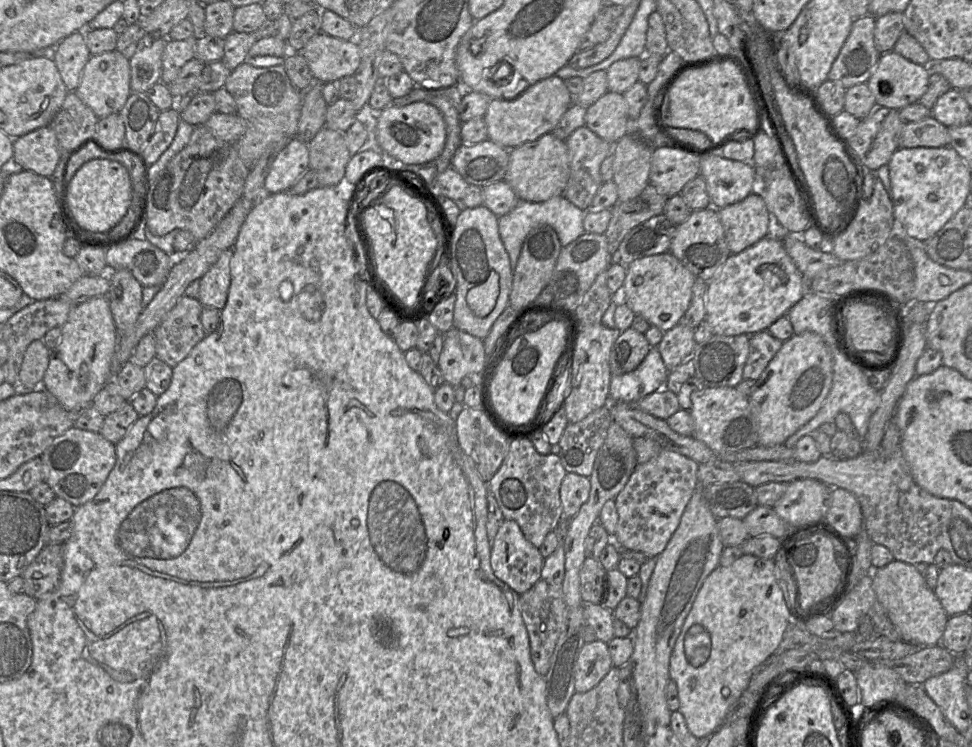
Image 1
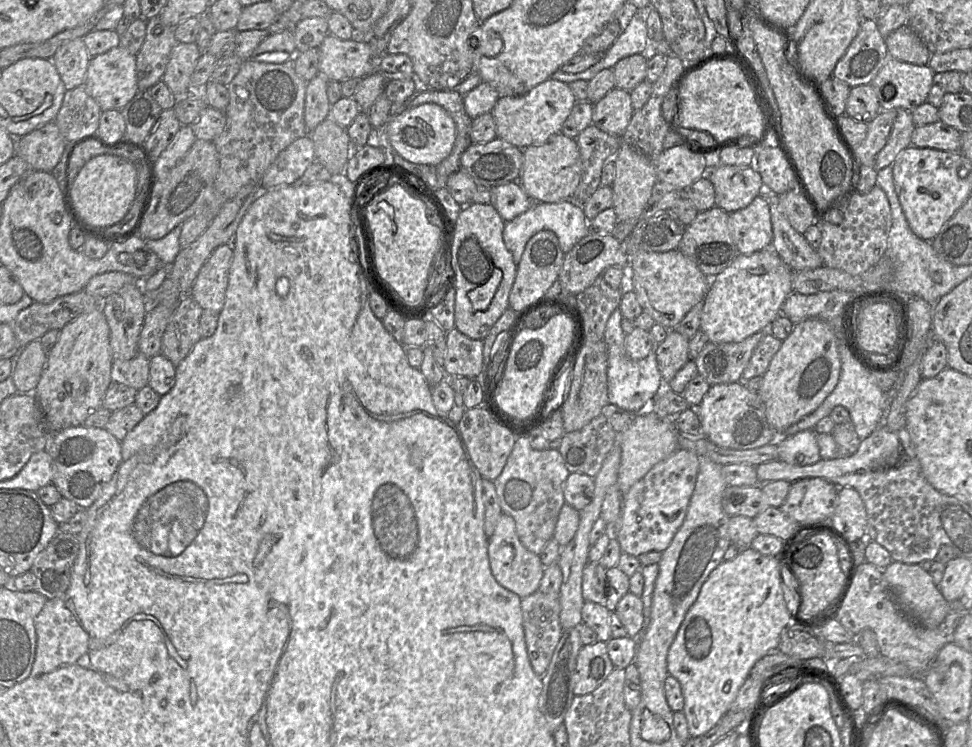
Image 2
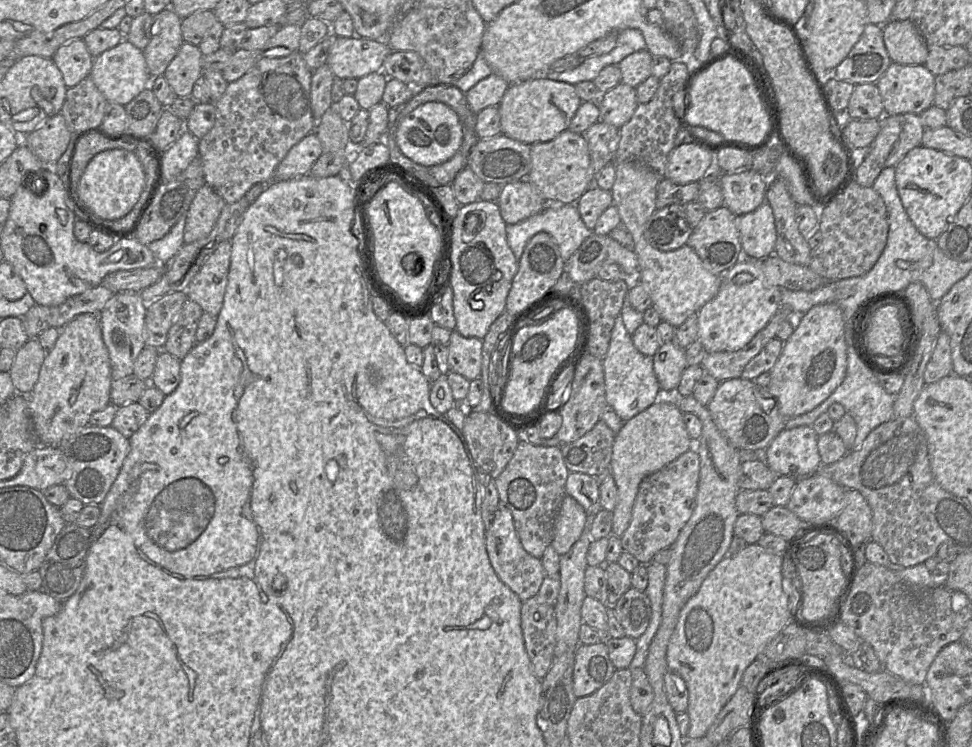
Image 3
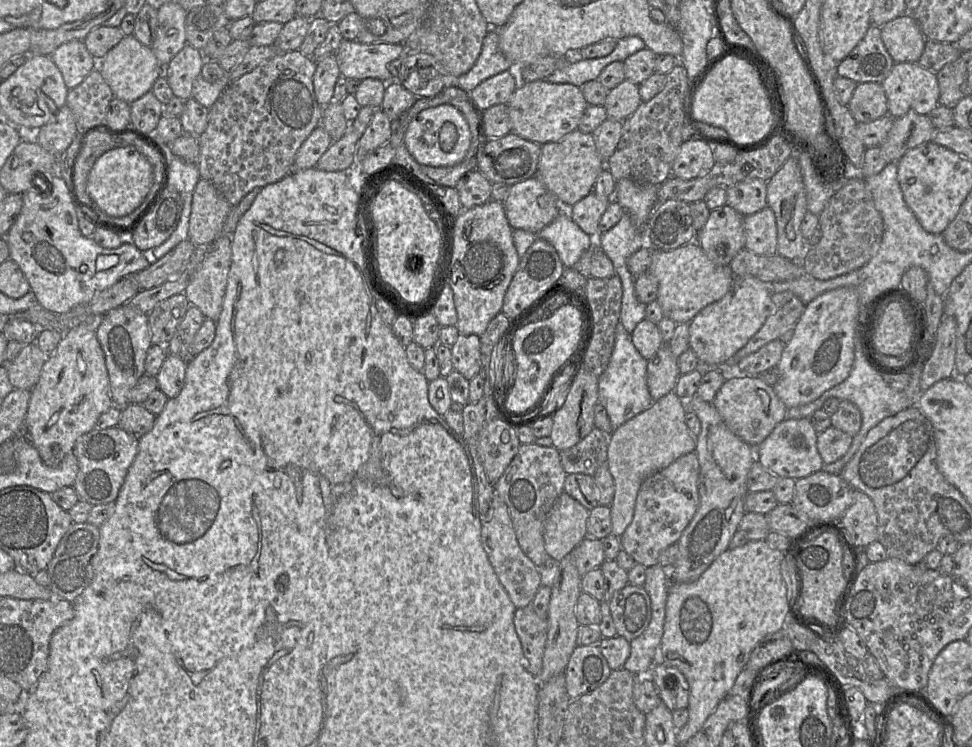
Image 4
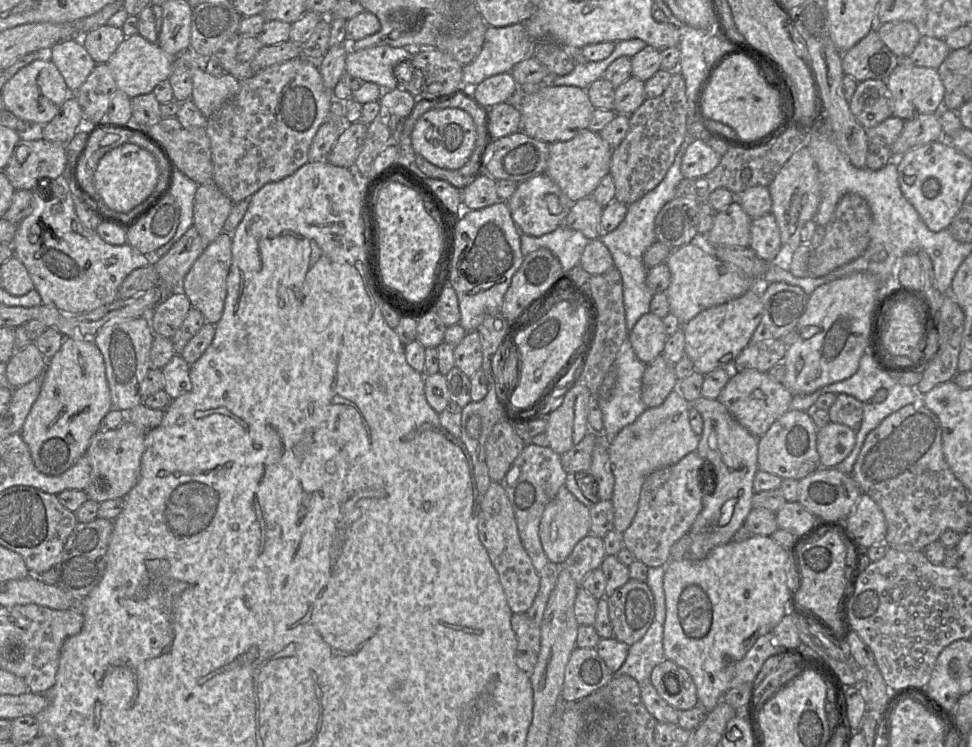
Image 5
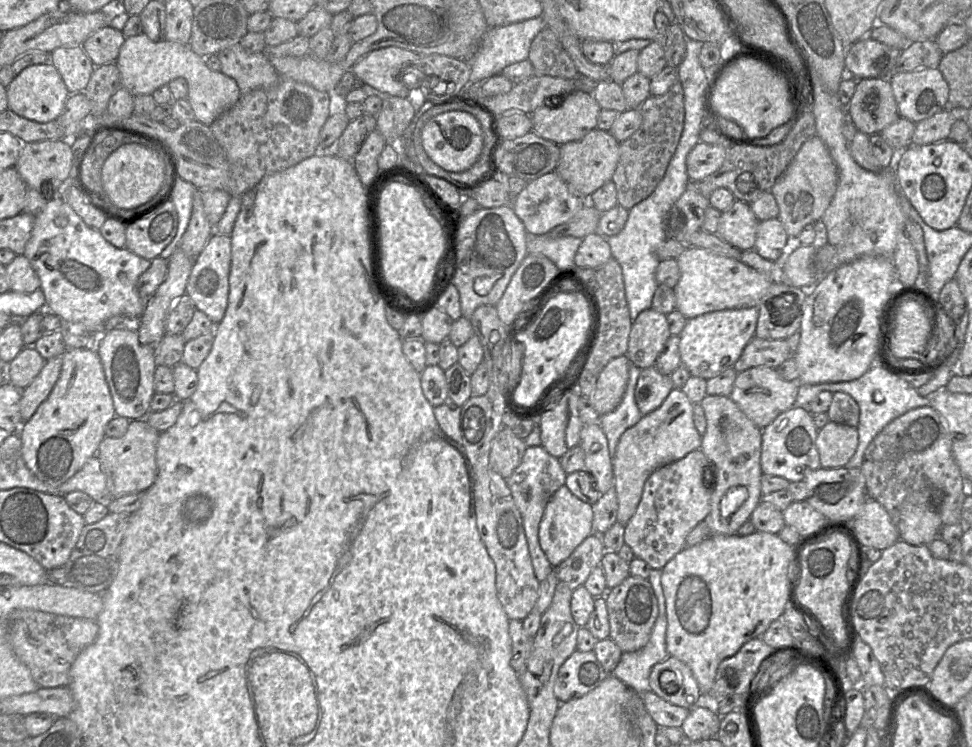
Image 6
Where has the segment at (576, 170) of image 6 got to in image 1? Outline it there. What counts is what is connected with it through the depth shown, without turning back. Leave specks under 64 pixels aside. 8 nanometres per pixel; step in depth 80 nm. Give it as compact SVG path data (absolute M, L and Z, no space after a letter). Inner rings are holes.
M546 133L535 141L509 150L508 169L504 178L519 200L544 202L562 195L570 175L569 153L566 142Z

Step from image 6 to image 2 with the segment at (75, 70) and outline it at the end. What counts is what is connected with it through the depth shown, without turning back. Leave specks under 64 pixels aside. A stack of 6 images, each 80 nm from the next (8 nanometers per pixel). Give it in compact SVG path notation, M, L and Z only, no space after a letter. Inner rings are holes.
M83 38L69 40L56 50L52 62L67 90L85 84L90 58Z

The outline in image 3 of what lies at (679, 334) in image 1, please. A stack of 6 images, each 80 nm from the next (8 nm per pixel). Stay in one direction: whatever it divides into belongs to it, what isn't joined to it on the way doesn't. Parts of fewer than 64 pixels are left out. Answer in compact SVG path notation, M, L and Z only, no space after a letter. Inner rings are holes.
M673 341L661 344L653 355L653 369L664 394L675 393L686 367L685 349Z

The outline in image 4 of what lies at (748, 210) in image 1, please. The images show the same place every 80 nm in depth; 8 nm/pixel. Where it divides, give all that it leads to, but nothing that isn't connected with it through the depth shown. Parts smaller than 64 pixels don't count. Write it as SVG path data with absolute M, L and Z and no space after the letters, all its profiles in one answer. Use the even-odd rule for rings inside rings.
M766 206L762 210L744 216L743 227L745 232L745 247L755 254L769 256L777 253L777 225L773 210Z

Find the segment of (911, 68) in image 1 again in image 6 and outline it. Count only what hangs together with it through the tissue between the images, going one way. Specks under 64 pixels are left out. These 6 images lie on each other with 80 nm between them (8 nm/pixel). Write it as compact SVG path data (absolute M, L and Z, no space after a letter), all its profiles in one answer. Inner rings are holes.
M938 67L897 73L889 81L900 117L915 124L949 107L949 87Z

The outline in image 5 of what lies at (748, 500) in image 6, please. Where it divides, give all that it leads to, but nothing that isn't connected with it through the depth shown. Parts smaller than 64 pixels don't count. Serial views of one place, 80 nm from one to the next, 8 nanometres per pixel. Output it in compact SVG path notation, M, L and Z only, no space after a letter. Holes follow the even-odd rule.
M701 396L690 403L690 407L695 408L703 419L703 432L696 452L709 463L710 468L707 470L715 482L715 491L708 493L707 481L702 480L702 510L688 532L691 538L690 558L683 558L701 560L716 546L732 541L732 537L753 509L753 481L759 470L759 438L740 425L717 399Z

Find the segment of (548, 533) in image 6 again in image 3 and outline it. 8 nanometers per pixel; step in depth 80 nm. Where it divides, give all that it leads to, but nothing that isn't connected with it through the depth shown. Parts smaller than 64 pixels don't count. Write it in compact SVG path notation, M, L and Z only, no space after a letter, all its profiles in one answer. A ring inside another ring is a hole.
M566 495L556 515L551 546L560 555L566 554L580 538L587 520L587 511Z

